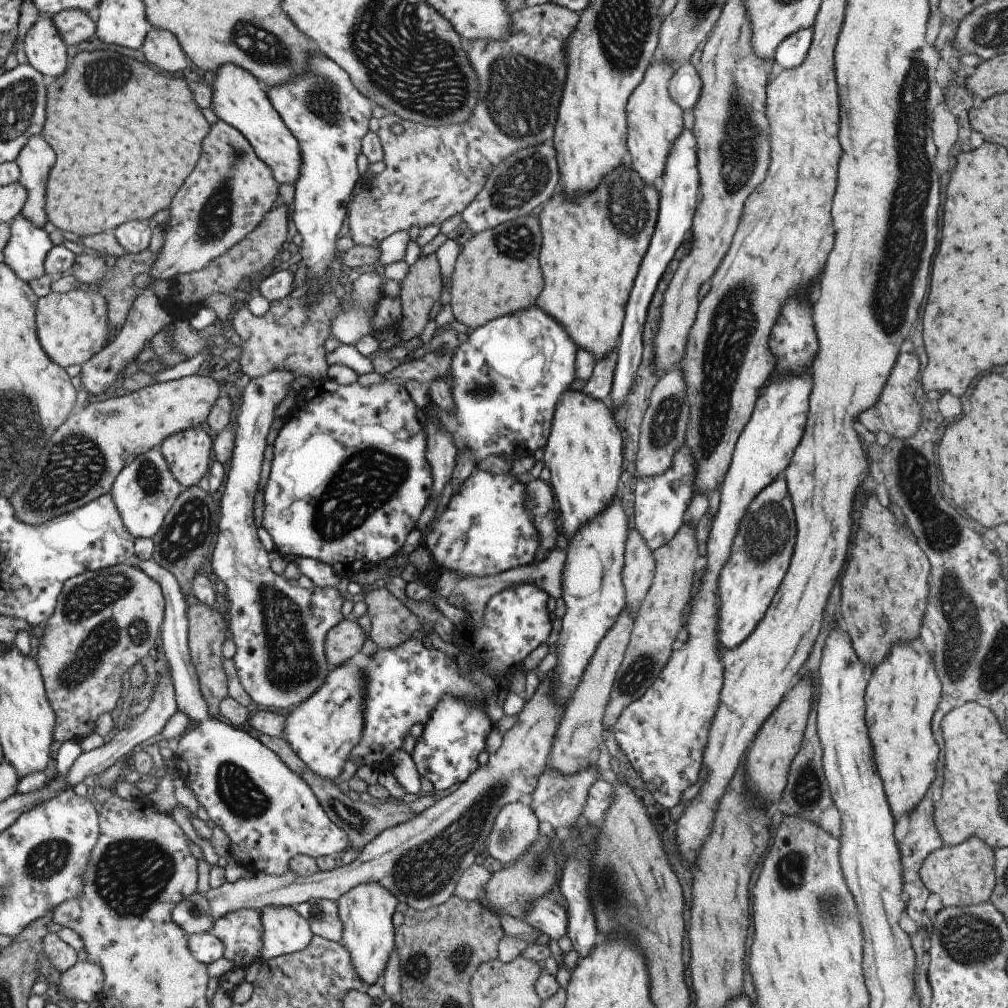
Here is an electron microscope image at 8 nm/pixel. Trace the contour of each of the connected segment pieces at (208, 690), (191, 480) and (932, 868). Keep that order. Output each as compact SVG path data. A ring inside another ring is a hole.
M204 604L189 606L186 610L188 624L188 653L196 672L199 690L204 698L208 713L214 716L218 713L219 703L227 697L227 678L221 667L224 658L221 656L221 644L224 640L226 616L219 613L215 607Z
M204 426L173 433L157 446L174 479L183 487L201 485L209 468L213 435Z
M968 837L952 847L943 845L923 859L918 875L925 888L937 894L944 906L986 903L994 887L994 849L978 837Z

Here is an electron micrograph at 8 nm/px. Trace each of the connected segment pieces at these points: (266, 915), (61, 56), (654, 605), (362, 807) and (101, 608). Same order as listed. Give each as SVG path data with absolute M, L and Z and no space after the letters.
M264 906L259 910L263 961L302 951L312 937L309 925L293 907Z
M38 16L27 30L20 47L27 62L42 75L57 78L68 65L66 44L56 31L51 16Z
M683 523L665 544L652 550L654 573L632 620L629 642L611 684L609 700L603 710L602 734L613 727L620 712L632 701L639 699L668 661L682 634L682 619L690 598L692 576L700 562L694 528Z
M255 733L254 736L257 740L261 741L261 744L264 744L271 752L274 752L291 772L297 773L309 785L319 806L325 811L327 818L347 835L349 844L353 844L355 848L365 846L382 830L397 826L417 816L411 812L408 803L393 798L387 798L383 802L379 802L379 804L362 802L360 799L354 801L348 795L339 791L339 788L333 781L320 779L320 776L316 775L313 771L308 771L308 768L304 767L303 761L293 752L293 749L285 739L270 737L263 733Z
M129 562L121 563L109 568L98 571L85 571L68 578L63 583L61 592L58 594L55 608L51 616L46 620L46 625L39 635L39 645L35 650L35 657L39 672L42 676L45 696L47 702L51 705L54 714L54 727L52 728L52 737L55 746L65 741L80 742L93 734L95 730L95 720L103 712L111 712L119 704L119 692L123 692L123 673L127 672L129 666L133 666L140 658L143 658L149 652L149 648L154 647L155 640L160 638L160 626L164 617L164 598L161 587L149 575L146 575L141 569L134 567Z

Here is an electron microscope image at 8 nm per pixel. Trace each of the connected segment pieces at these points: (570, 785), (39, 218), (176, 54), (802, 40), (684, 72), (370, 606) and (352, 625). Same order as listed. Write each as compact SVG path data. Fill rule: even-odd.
M593 764L574 772L573 775L560 775L551 765L546 766L538 776L537 784L526 801L529 802L538 822L549 822L552 827L572 829L577 825L577 817L581 814L588 788L597 779L597 768Z
M35 135L27 139L26 145L17 153L14 161L20 172L18 176L19 184L23 186L27 193L26 201L20 210L20 214L28 219L33 226L42 229L43 224L48 221L44 204L46 178L49 168L53 166L53 152L51 152L51 148L45 144L40 135Z
M151 28L142 40L139 48L147 62L155 64L167 72L179 72L185 68L185 54L181 52L177 40L167 30Z
M812 26L788 34L774 50L777 70L790 69L798 65L807 54L811 41Z
M683 61L670 76L668 91L671 98L682 108L692 108L699 98L702 82L697 70L689 63Z
M385 587L362 594L365 612L370 620L370 639L378 649L392 649L420 633L419 618Z
M356 620L339 621L324 638L323 650L327 664L343 664L349 660L363 644L365 632L361 629L359 622Z

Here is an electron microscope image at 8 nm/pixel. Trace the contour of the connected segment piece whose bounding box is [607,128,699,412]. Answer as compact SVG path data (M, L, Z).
M682 128L678 137L670 144L665 166L657 184L658 215L656 216L654 231L629 291L624 308L624 319L622 320L622 327L618 336L617 360L613 369L613 382L607 402L607 406L612 412L614 404L625 402L625 395L636 376L636 370L638 369L642 353L644 320L651 295L657 286L659 278L665 272L669 261L673 258L675 250L682 244L682 240L691 228L692 218L697 205L699 184L695 148L696 142L692 131Z

